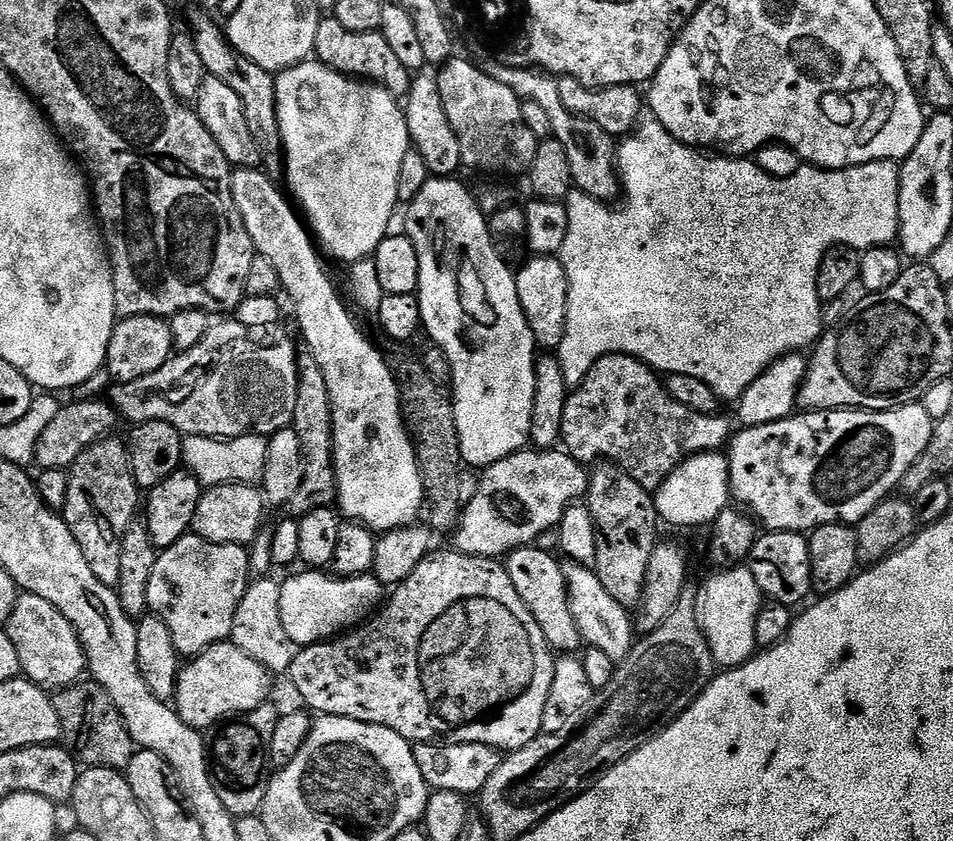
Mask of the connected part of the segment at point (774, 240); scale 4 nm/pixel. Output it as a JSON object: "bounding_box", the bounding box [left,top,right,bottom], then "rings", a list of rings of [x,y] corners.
{"bounding_box":[558,123,900,402],"rings":[[[653,123],[651,127],[645,132],[637,131],[619,141],[618,151],[615,153],[615,165],[622,185],[624,208],[612,208],[616,206],[600,203],[583,194],[572,194],[567,197],[566,242],[558,253],[558,258],[563,262],[568,275],[566,326],[558,349],[564,381],[568,383],[569,389],[577,388],[600,357],[623,354],[643,360],[649,368],[660,374],[689,375],[690,378],[700,379],[706,386],[712,388],[713,394],[721,401],[736,402],[748,389],[750,382],[757,380],[776,360],[811,349],[825,331],[826,323],[824,324],[823,318],[820,317],[822,301],[816,289],[816,279],[820,264],[828,251],[837,246],[857,250],[883,248],[891,245],[899,237],[900,164],[895,160],[879,160],[859,164],[853,168],[831,170],[800,166],[792,177],[785,180],[764,178],[761,184],[756,184],[758,168],[751,159],[705,154],[703,151],[689,148],[686,144],[679,144],[662,125]]]}

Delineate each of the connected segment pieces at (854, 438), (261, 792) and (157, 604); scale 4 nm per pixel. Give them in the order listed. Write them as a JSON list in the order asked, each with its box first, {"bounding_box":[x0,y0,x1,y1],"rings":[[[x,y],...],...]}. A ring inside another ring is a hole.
[{"bounding_box":[726,403,933,534],"rings":[[[923,403],[907,404],[901,408],[895,408],[889,412],[866,412],[863,410],[849,410],[838,408],[835,410],[800,410],[788,416],[785,420],[763,424],[757,428],[739,429],[740,433],[731,437],[730,443],[726,448],[728,457],[728,490],[733,501],[736,500],[741,509],[749,510],[752,508],[751,515],[755,517],[761,525],[769,532],[799,532],[803,534],[811,533],[813,528],[821,528],[827,524],[846,524],[855,526],[860,523],[862,517],[870,514],[874,506],[878,506],[884,500],[889,499],[899,489],[900,479],[914,466],[914,462],[926,450],[926,446],[932,437],[933,420],[930,414],[926,414]]]},{"bounding_box":[208,702,280,818],"rings":[[[266,702],[252,712],[239,718],[229,719],[215,729],[216,737],[208,748],[208,770],[212,774],[212,785],[222,798],[222,806],[237,818],[255,817],[260,811],[270,779],[268,747],[274,738],[274,726],[278,726],[280,714],[274,705]]]},{"bounding_box":[147,534,250,657],"rings":[[[186,534],[157,555],[149,578],[147,607],[169,628],[181,657],[194,657],[231,637],[234,614],[250,583],[248,552],[243,544],[215,544]]]}]

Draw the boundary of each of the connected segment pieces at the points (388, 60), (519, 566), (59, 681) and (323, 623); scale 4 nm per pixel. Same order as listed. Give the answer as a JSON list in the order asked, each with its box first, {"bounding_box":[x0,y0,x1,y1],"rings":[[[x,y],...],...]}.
[{"bounding_box":[315,16,411,98],"rings":[[[334,16],[321,19],[315,39],[315,57],[319,62],[350,78],[357,78],[383,86],[397,98],[407,97],[411,88],[411,71],[403,66],[390,48],[387,40],[379,33],[354,34],[345,29]]]},{"bounding_box":[505,546,582,654],"rings":[[[538,546],[519,548],[507,557],[505,568],[518,596],[525,602],[527,609],[534,615],[550,648],[557,653],[572,654],[582,641],[580,631],[574,622],[572,608],[568,600],[567,573],[557,560]]]},{"bounding_box":[6,592,86,690],"rings":[[[20,592],[6,623],[8,637],[18,652],[21,673],[46,690],[64,690],[83,675],[86,661],[72,624],[50,602]]]},{"bounding_box":[280,570,386,646],"rings":[[[320,570],[300,571],[304,572],[280,584],[282,626],[286,626],[286,634],[298,646],[322,644],[355,629],[381,607],[386,596],[385,586],[372,574],[343,579]]]}]

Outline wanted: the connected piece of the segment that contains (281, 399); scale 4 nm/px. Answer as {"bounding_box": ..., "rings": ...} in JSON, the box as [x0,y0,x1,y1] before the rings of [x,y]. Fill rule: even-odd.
{"bounding_box":[155,343,298,440],"rings":[[[245,343],[239,350],[221,355],[174,398],[160,400],[155,405],[155,420],[170,422],[184,436],[205,436],[211,440],[233,440],[239,436],[270,438],[289,427],[298,397],[297,353],[279,352],[254,343]]]}

